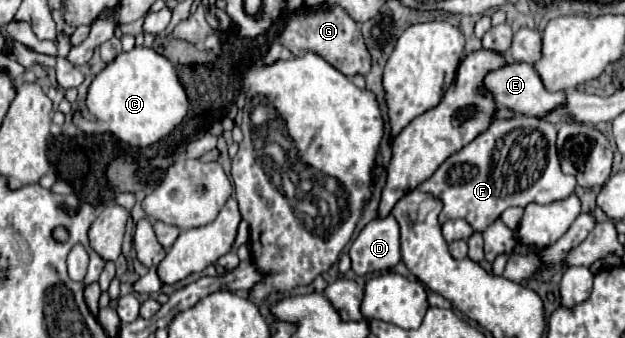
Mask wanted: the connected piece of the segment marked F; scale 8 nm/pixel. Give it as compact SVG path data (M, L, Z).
M518 115L512 119L494 119L472 143L448 157L420 189L438 197L444 207L440 223L448 219L466 219L474 231L482 233L508 207L526 207L530 203L550 205L572 195L576 179L560 171L556 155L556 127L538 117Z

